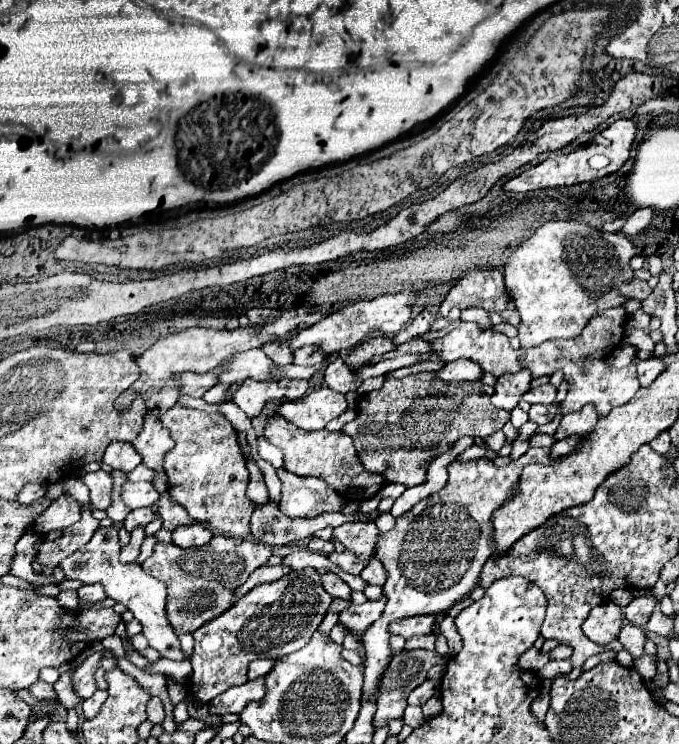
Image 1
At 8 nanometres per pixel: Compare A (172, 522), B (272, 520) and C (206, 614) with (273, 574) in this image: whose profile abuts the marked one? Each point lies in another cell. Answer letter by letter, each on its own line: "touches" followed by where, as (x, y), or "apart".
A: apart
B: apart
C: touches (246, 580)

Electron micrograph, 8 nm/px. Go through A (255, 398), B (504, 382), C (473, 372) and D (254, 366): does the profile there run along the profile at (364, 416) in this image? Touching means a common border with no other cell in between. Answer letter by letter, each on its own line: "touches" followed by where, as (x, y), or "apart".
A: apart
B: touches (496, 406)
C: touches (453, 381)
D: apart

